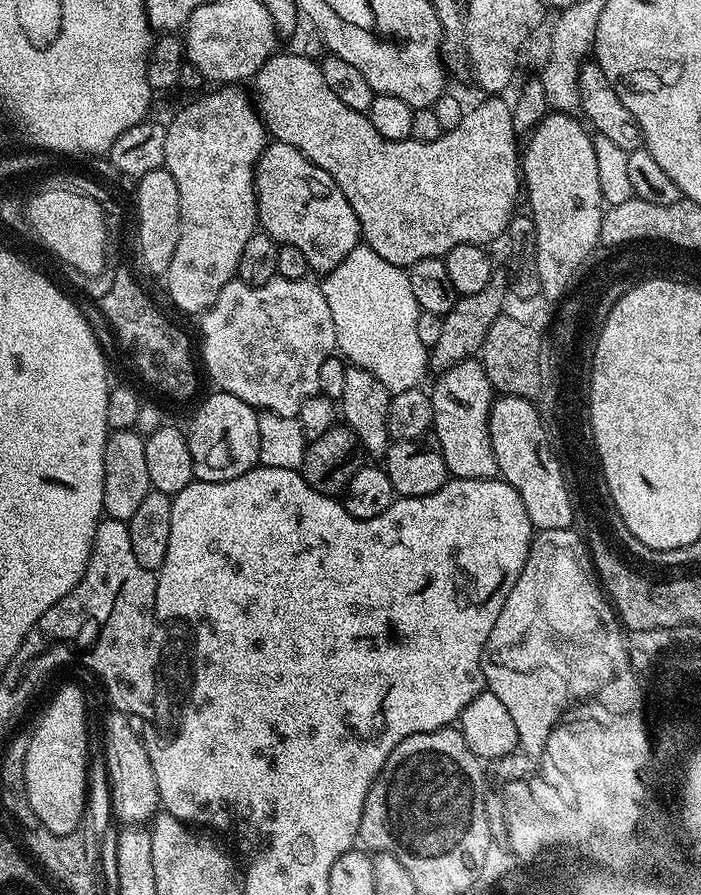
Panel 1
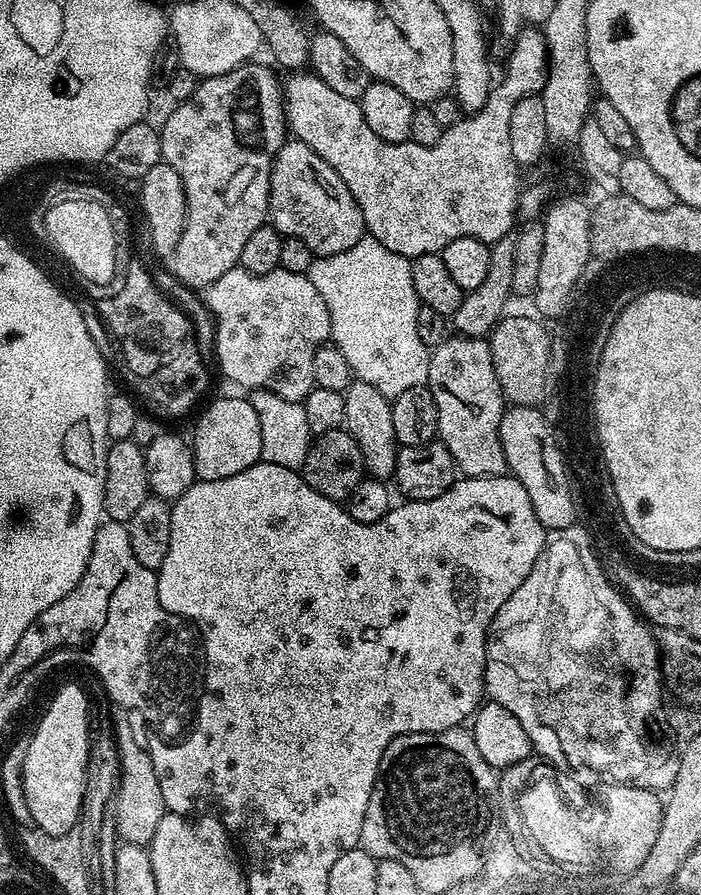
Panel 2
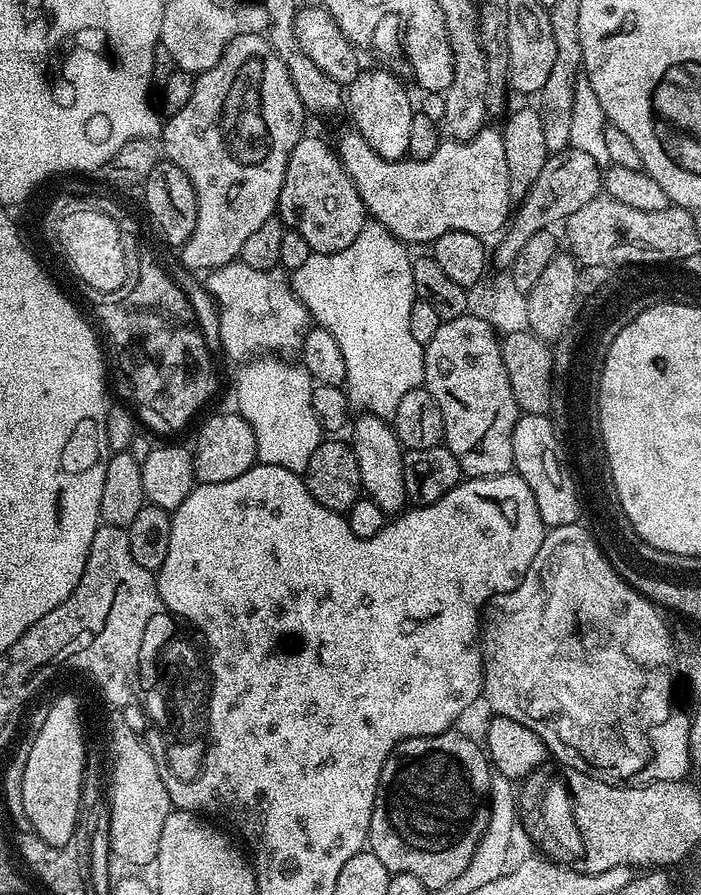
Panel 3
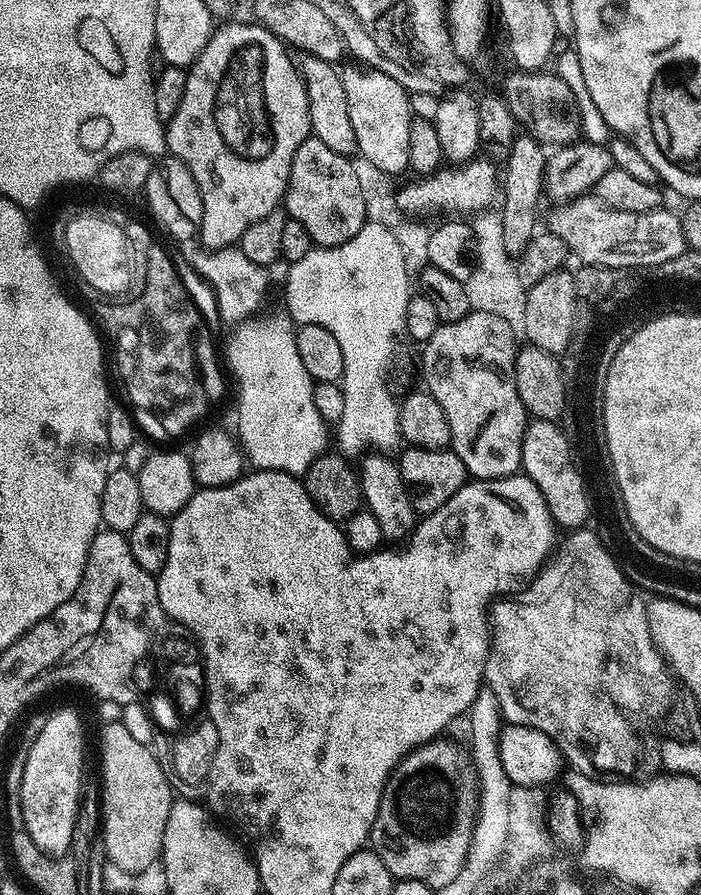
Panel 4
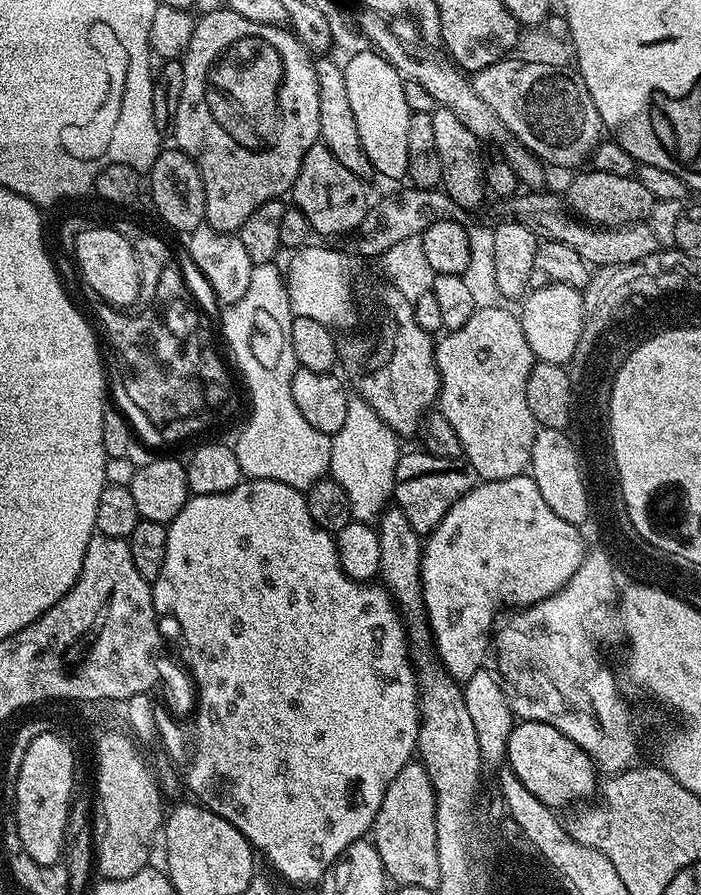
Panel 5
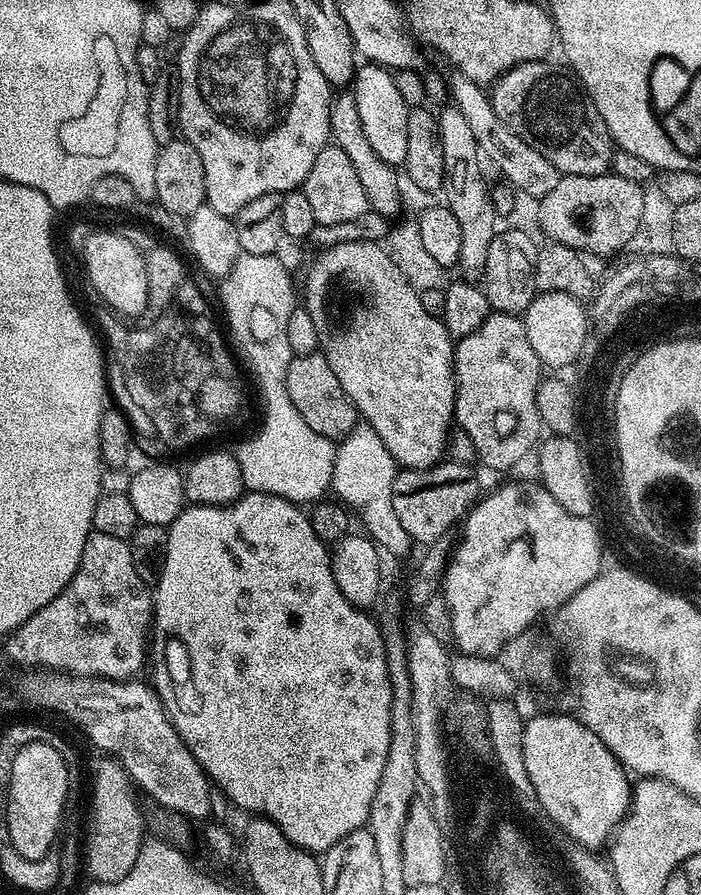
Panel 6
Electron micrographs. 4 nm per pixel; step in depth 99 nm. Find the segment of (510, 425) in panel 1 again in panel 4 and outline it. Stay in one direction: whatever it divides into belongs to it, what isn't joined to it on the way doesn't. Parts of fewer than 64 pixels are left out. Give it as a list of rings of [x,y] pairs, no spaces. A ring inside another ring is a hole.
[[[532,420],[524,431],[520,459],[523,475],[529,476],[534,486],[538,486],[542,498],[546,498],[546,506],[553,521],[564,530],[573,530],[584,525],[584,492],[580,492],[580,480],[576,480],[576,472],[572,472],[575,463],[570,462],[570,454],[573,450],[559,423]]]

